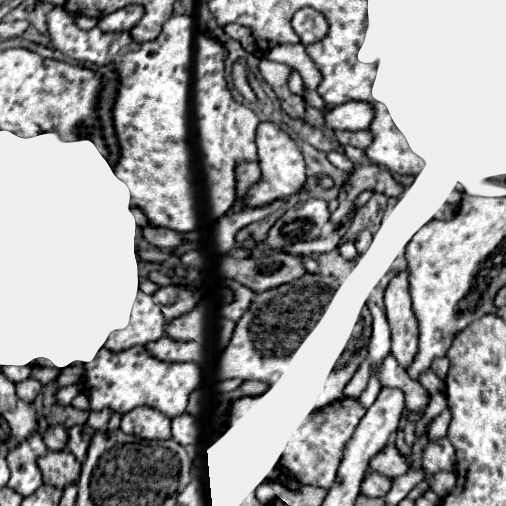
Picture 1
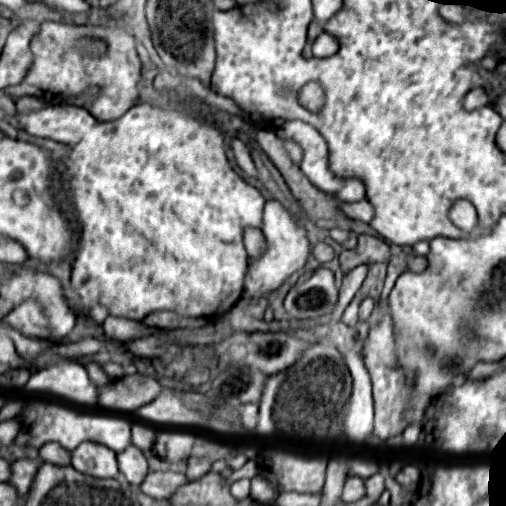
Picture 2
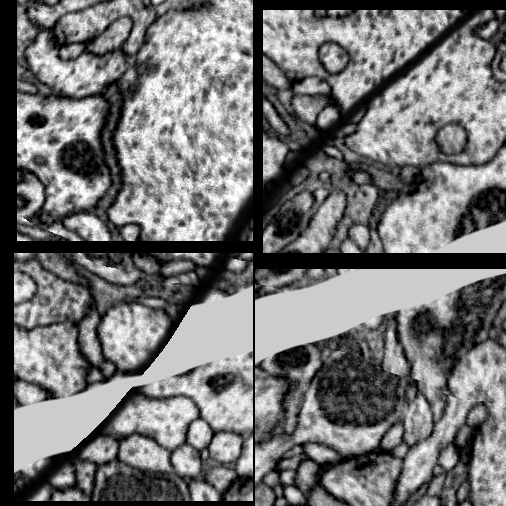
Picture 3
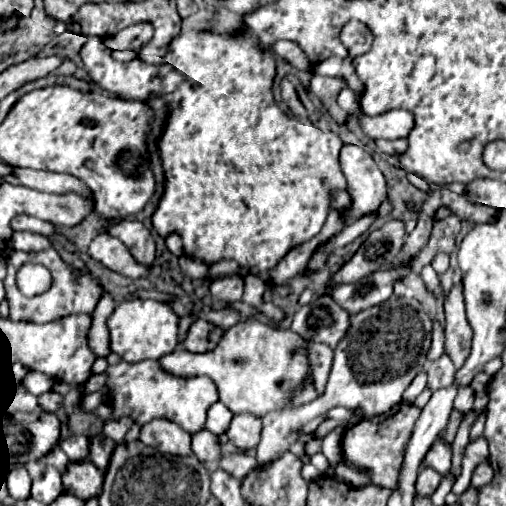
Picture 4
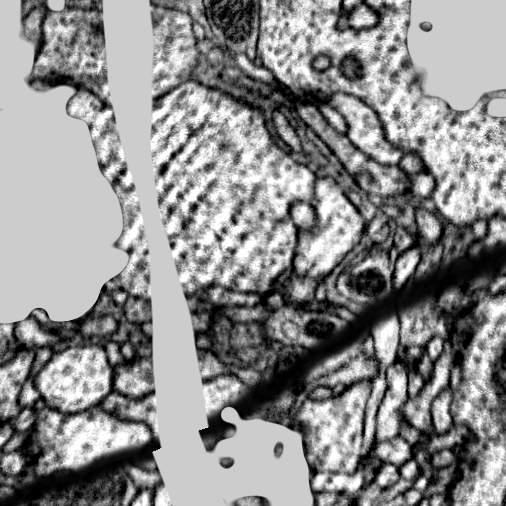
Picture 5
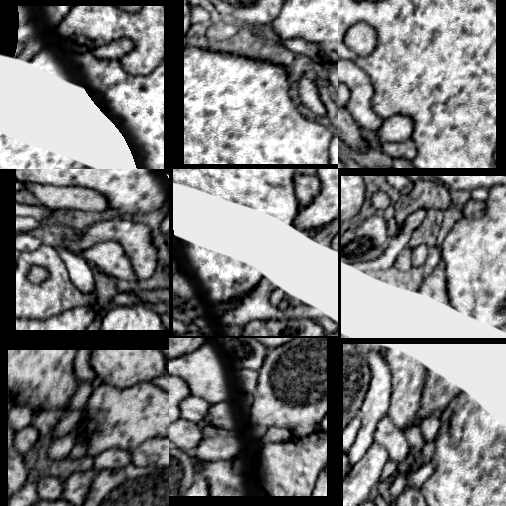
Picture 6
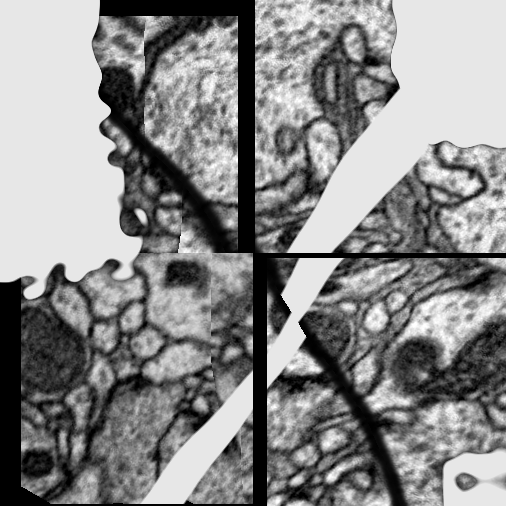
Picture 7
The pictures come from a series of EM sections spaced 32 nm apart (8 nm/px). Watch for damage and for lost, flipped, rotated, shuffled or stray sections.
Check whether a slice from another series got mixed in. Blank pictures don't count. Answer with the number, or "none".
none

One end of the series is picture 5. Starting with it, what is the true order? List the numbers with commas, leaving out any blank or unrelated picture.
5, 2, 6, 1, 4, 3, 7

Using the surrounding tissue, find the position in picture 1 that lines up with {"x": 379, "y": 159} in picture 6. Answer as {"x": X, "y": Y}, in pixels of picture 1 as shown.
{"x": 334, "y": 146}

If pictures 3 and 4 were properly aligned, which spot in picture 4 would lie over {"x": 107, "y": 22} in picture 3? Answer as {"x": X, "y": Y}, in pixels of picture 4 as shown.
{"x": 129, "y": 21}

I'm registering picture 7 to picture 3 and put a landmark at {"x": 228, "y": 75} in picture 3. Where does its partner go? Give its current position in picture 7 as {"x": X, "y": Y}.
{"x": 295, "y": 46}

